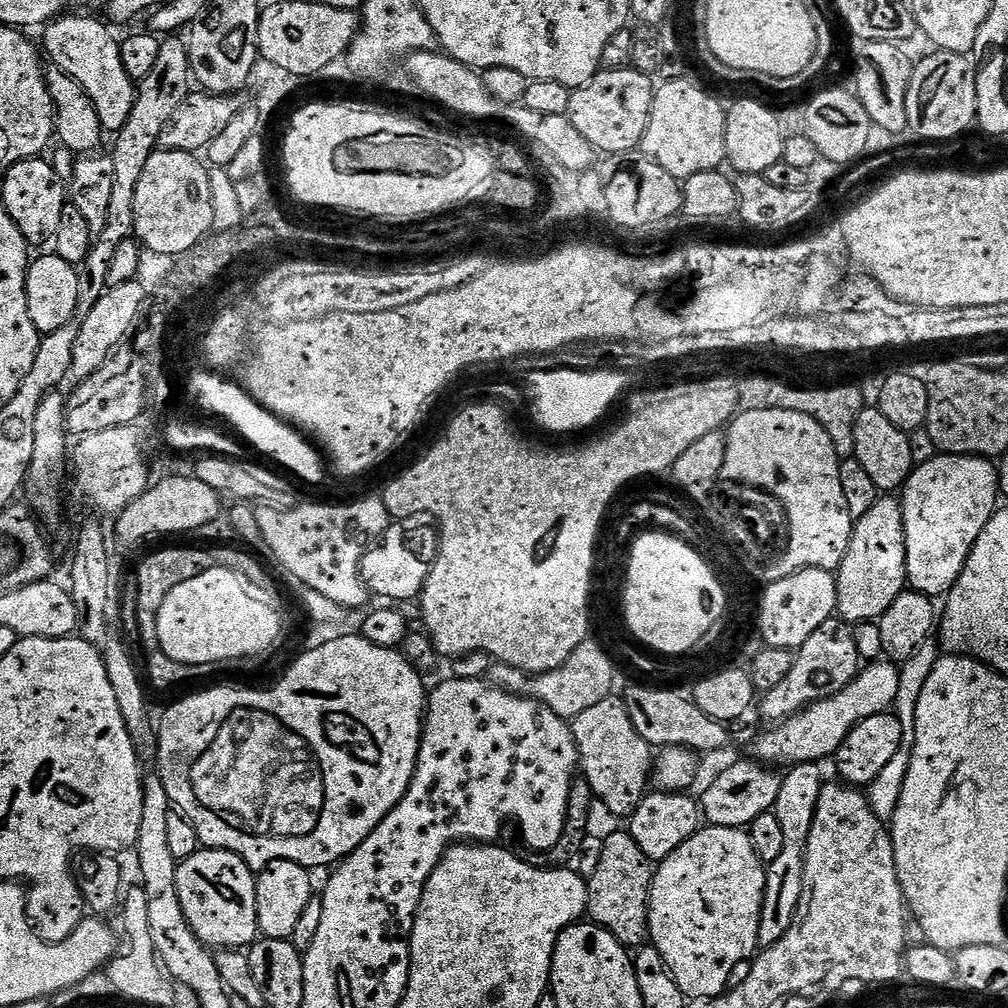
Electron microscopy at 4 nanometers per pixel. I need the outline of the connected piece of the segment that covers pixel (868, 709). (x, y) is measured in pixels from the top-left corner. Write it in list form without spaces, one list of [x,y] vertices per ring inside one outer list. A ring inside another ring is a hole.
[[[884,658],[865,663],[850,686],[817,704],[811,704],[796,716],[769,727],[772,728],[769,732],[764,732],[757,738],[755,755],[772,766],[814,764],[824,762],[827,756],[828,759],[835,757],[846,734],[850,734],[850,730],[858,726],[858,722],[874,718],[874,714],[882,714],[893,707],[898,694],[899,672],[897,665]]]

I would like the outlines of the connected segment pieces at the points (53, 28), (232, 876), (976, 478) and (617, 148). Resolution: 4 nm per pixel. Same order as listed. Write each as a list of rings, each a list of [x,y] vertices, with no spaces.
[[[65,14],[51,21],[43,29],[42,52],[51,67],[62,74],[70,74],[70,78],[86,90],[90,102],[94,102],[94,110],[98,110],[98,122],[102,122],[105,133],[115,134],[126,126],[126,118],[130,118],[130,110],[134,110],[138,84],[126,74],[126,66],[122,66],[118,36],[102,21],[84,15],[88,14]]]
[[[201,847],[177,863],[178,902],[182,902],[186,922],[209,949],[244,950],[256,943],[260,930],[256,877],[238,854],[221,848]]]
[[[947,454],[933,455],[930,462],[913,467],[900,500],[911,591],[944,598],[956,585],[974,542],[978,542],[978,534],[986,530],[986,522],[998,507],[1000,483],[996,469],[991,459],[982,456]]]
[[[629,66],[601,70],[596,73],[596,77],[589,84],[584,84],[581,88],[572,89],[570,110],[567,117],[570,122],[574,122],[575,128],[586,137],[586,142],[590,142],[590,146],[596,148],[597,153],[631,152],[639,149],[640,140],[646,134],[646,126],[650,118],[652,99],[655,93],[656,88],[654,87],[653,77],[647,76],[644,72],[639,72],[637,68]]]

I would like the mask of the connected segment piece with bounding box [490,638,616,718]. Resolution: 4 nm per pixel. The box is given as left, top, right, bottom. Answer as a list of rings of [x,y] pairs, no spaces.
[[[589,638],[581,642],[578,650],[566,658],[562,666],[558,666],[549,672],[532,674],[524,672],[522,669],[512,668],[509,664],[497,663],[496,669],[490,673],[491,679],[500,687],[508,689],[510,692],[523,694],[532,697],[533,700],[540,700],[554,714],[571,718],[582,714],[582,710],[590,710],[602,698],[613,695],[612,679],[615,678],[616,672],[612,669],[613,657],[606,651],[603,643]]]

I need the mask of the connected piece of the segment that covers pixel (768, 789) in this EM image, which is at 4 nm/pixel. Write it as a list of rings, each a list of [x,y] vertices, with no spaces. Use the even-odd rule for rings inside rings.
[[[751,759],[736,760],[729,768],[722,769],[709,782],[704,796],[699,797],[703,819],[711,827],[747,829],[754,818],[758,818],[758,814],[766,814],[775,809],[781,773],[775,767],[765,766],[759,759]]]

